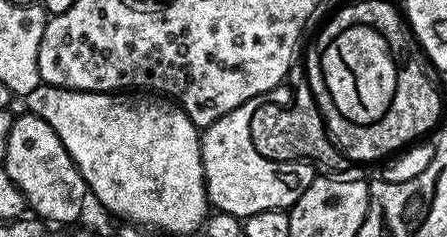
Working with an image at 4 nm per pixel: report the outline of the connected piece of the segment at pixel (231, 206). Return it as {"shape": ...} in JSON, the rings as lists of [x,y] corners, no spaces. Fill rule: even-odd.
{"shape":[[[248,101],[235,107],[235,111],[223,114],[218,121],[211,123],[201,133],[201,158],[205,172],[205,190],[209,196],[210,206],[216,212],[230,213],[242,219],[255,215],[259,211],[271,211],[272,209],[288,211],[292,209],[295,202],[303,195],[303,191],[307,191],[307,187],[315,176],[314,166],[308,160],[305,160],[306,162],[303,159],[272,162],[271,159],[265,159],[259,155],[258,151],[255,151],[255,146],[252,143],[255,130],[250,126],[250,118],[257,104],[257,101]]]}

